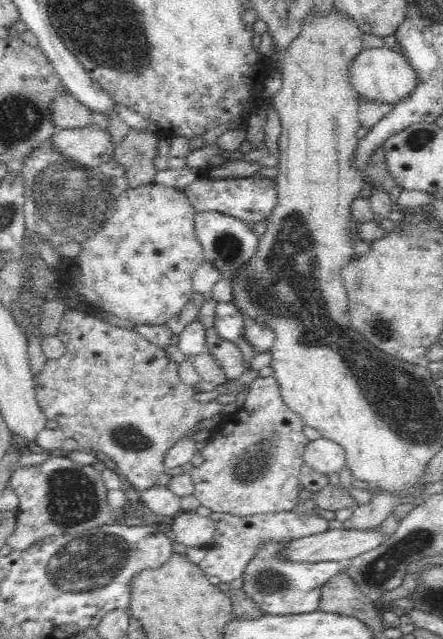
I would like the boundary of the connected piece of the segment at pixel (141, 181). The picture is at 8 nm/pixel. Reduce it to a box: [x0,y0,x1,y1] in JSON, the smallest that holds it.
[113,130,158,188]

